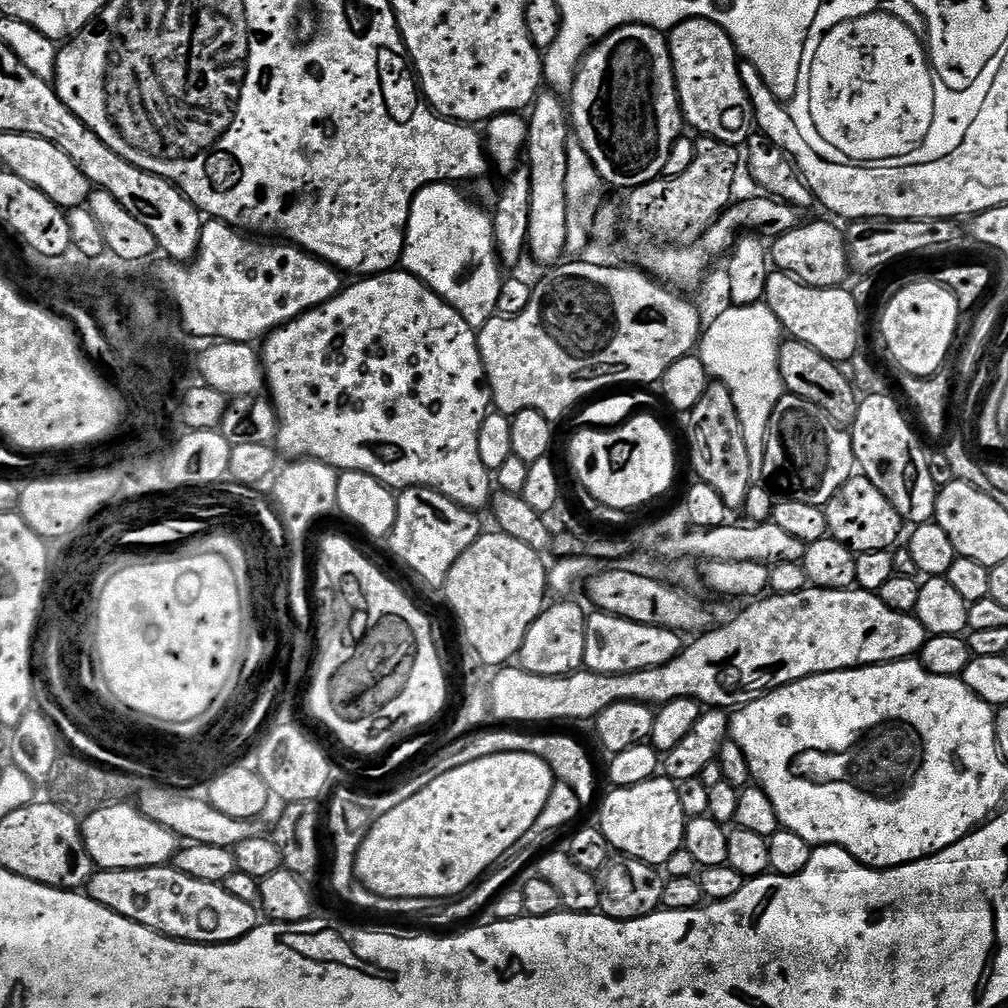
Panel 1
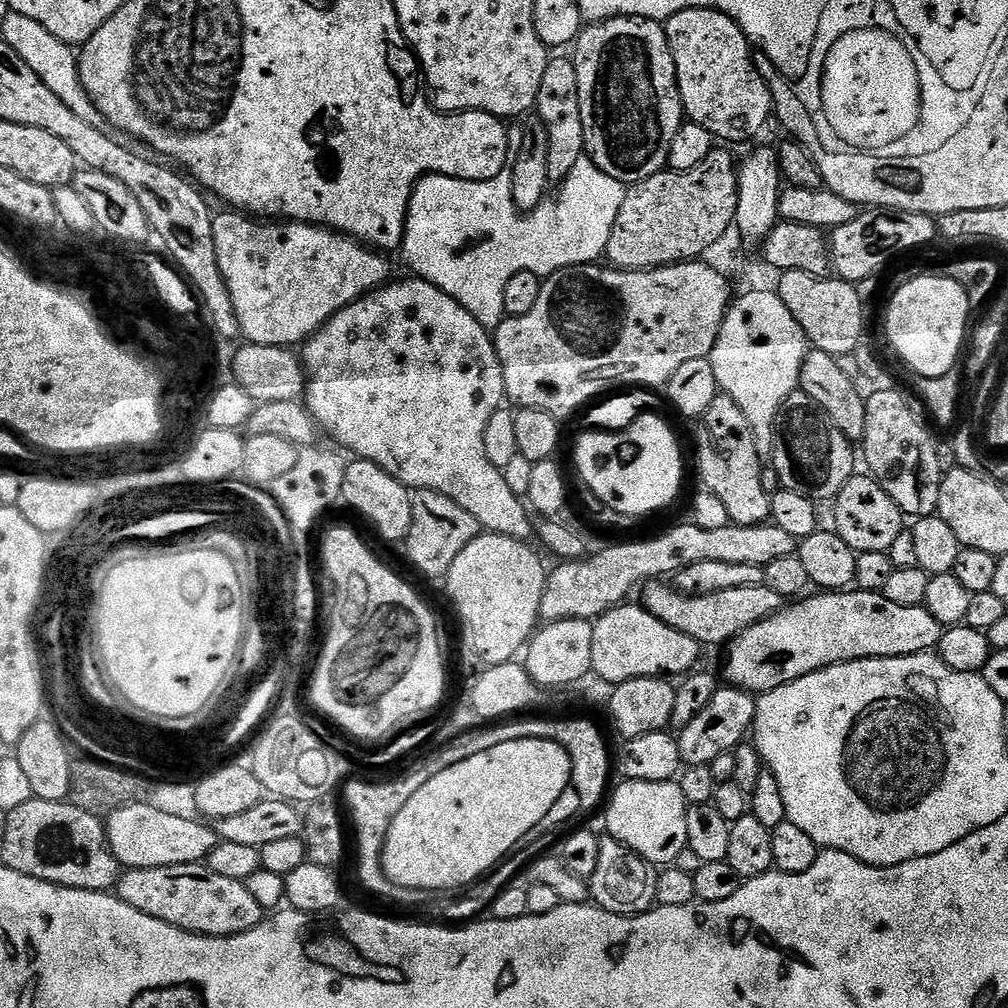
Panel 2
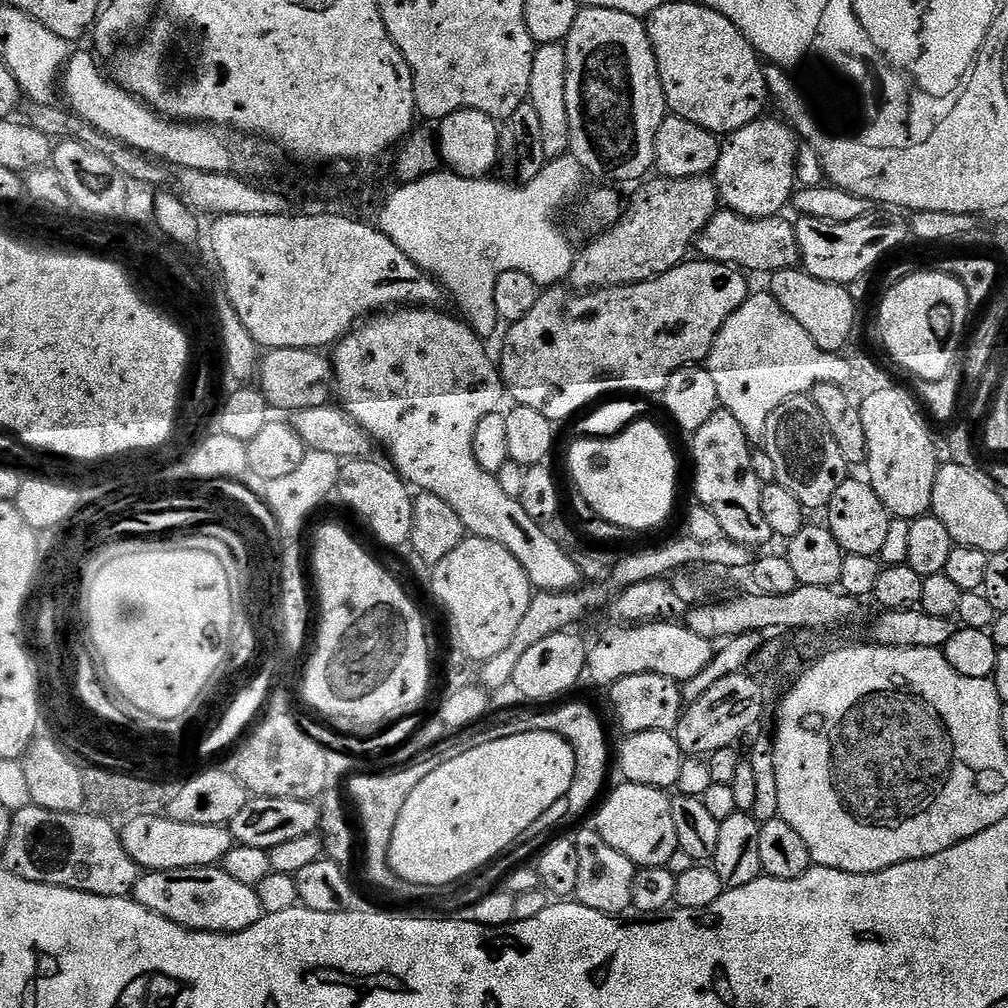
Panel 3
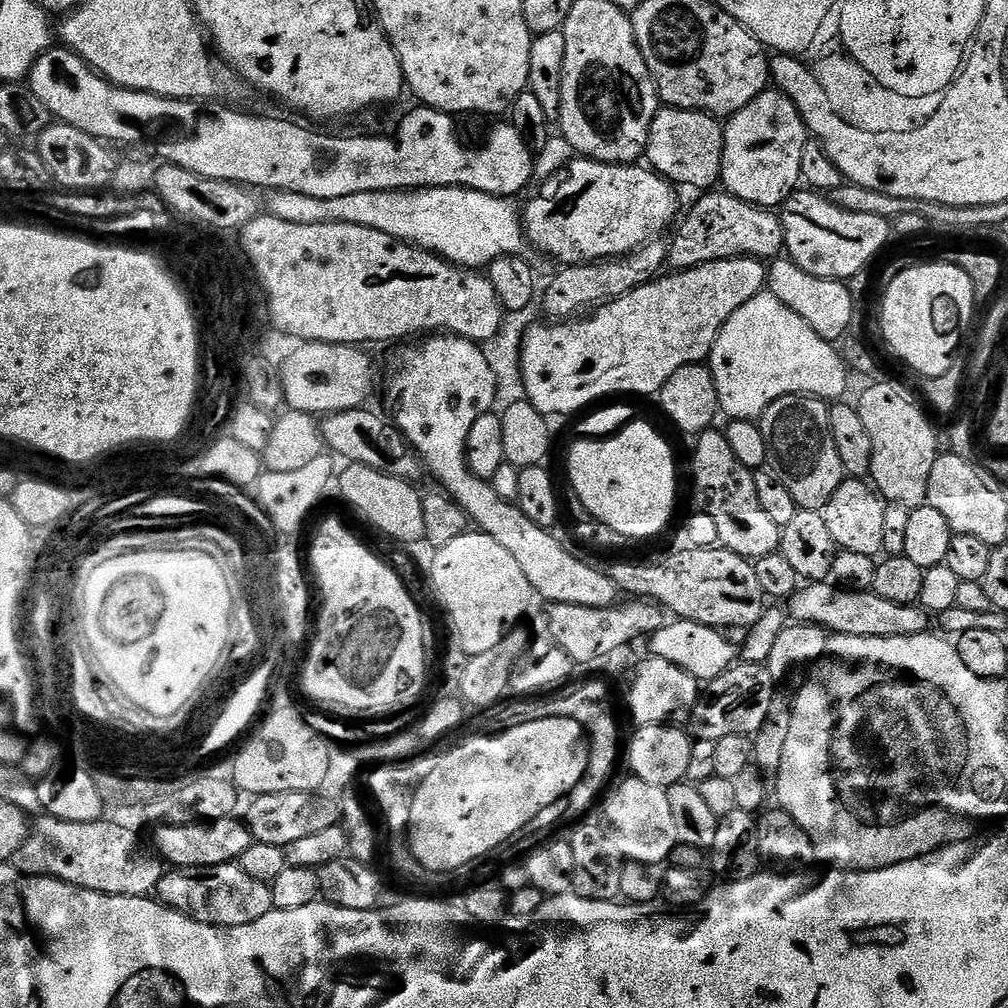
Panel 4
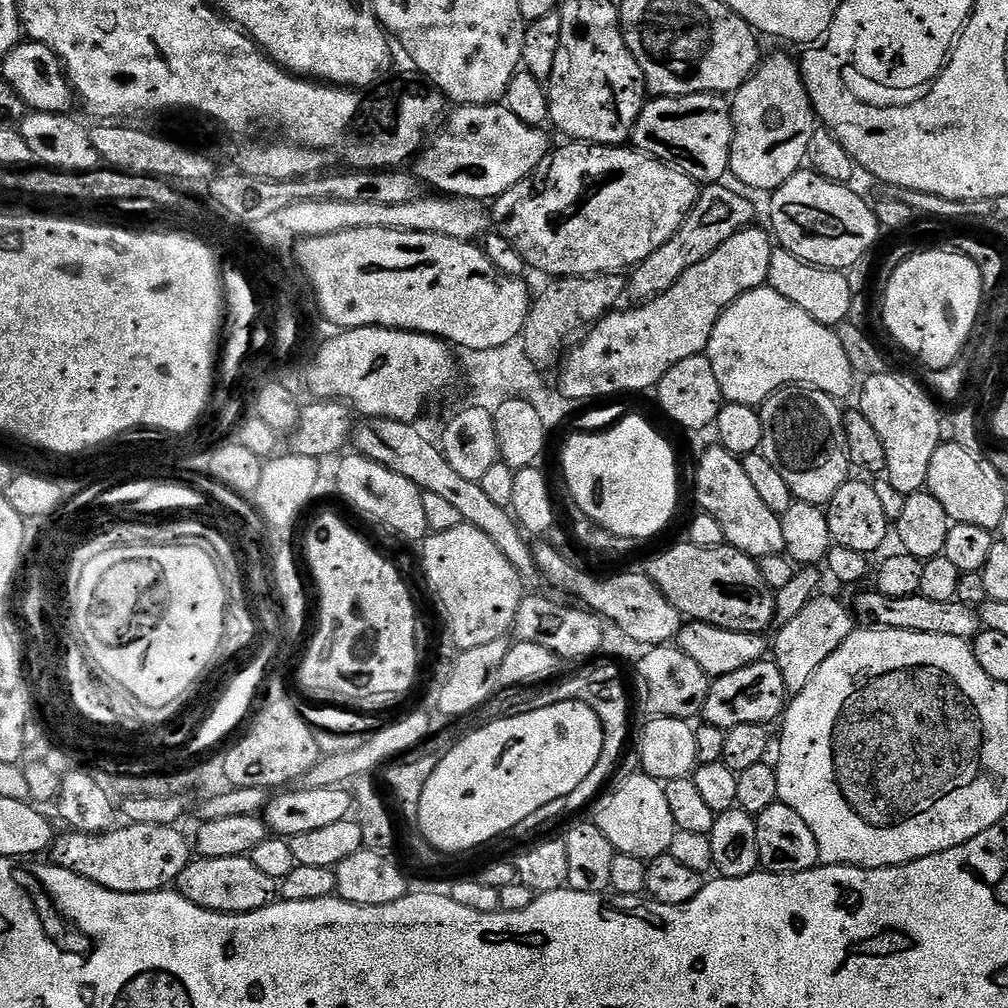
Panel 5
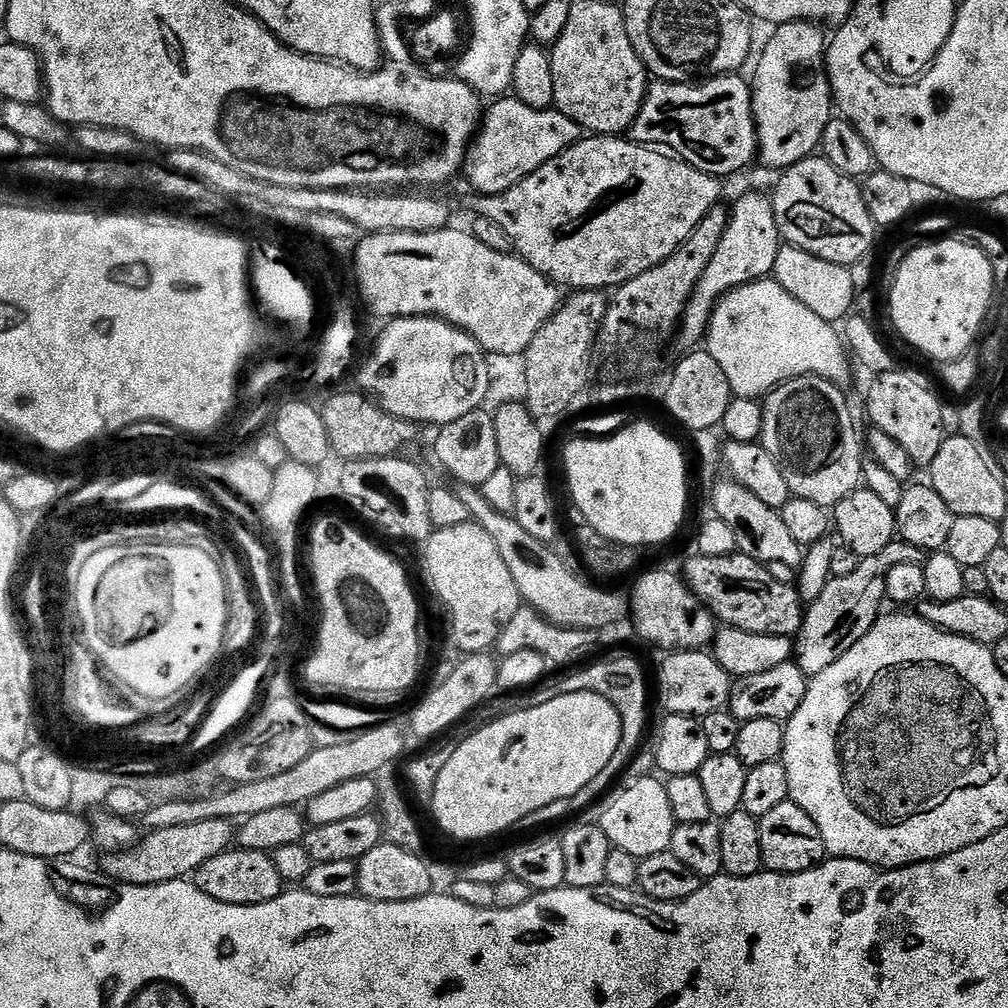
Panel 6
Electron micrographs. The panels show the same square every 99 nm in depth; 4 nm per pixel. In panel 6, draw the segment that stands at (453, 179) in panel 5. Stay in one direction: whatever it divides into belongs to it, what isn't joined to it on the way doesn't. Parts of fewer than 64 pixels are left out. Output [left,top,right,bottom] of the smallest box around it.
[462,98,581,195]

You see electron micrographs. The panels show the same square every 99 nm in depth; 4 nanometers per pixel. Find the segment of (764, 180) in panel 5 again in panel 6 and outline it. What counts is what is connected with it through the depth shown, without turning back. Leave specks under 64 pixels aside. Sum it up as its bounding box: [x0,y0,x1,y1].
[751,20,834,170]

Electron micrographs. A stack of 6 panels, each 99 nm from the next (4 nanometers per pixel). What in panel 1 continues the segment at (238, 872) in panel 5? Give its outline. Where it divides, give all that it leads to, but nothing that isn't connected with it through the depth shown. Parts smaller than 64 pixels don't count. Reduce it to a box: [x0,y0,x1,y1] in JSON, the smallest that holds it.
[86,866,262,944]

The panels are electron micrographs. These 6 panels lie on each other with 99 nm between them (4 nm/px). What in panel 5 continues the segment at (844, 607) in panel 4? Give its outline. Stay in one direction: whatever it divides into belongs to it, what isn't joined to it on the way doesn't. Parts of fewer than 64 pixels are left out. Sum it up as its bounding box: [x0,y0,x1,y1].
[854,590,982,641]

